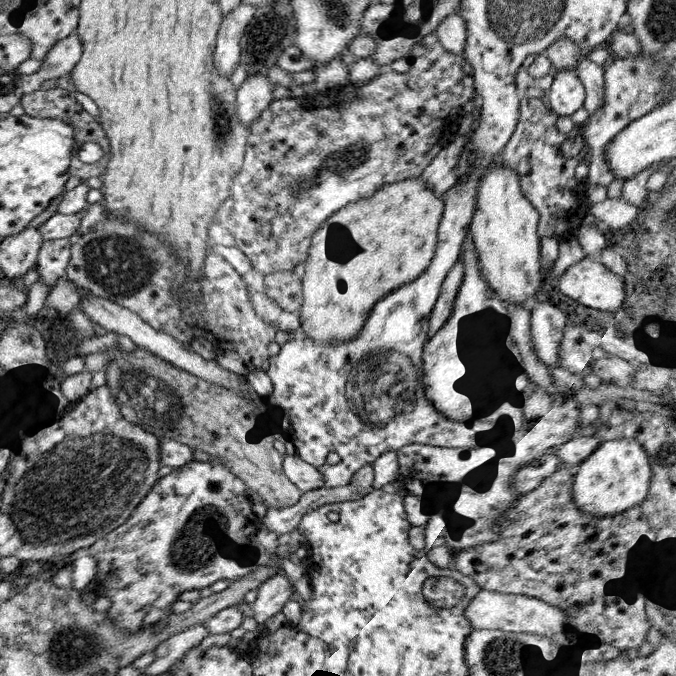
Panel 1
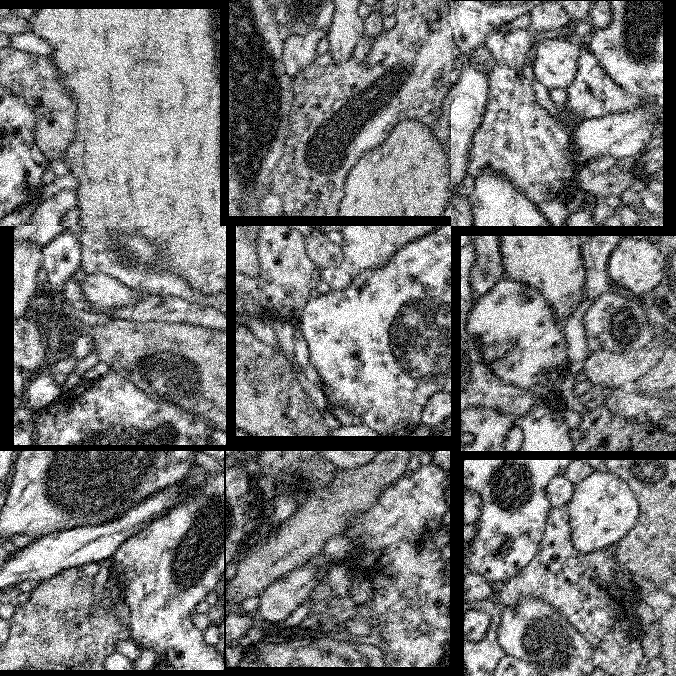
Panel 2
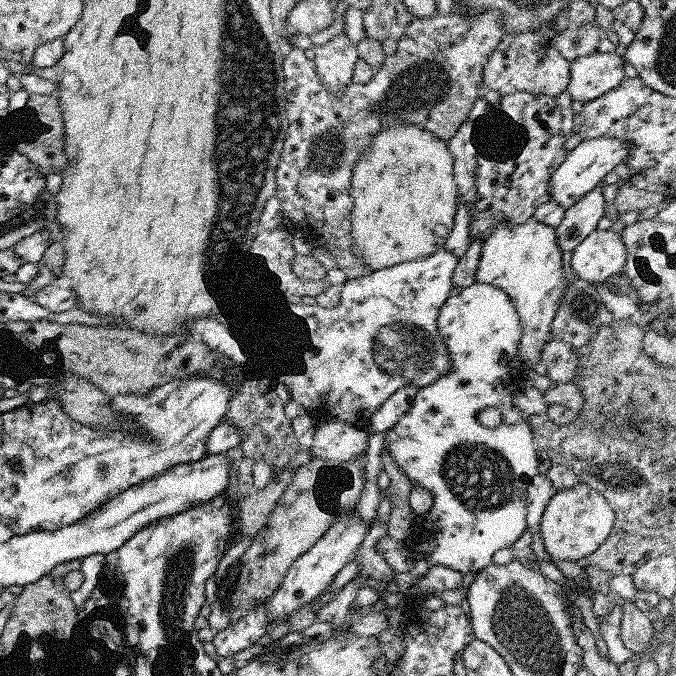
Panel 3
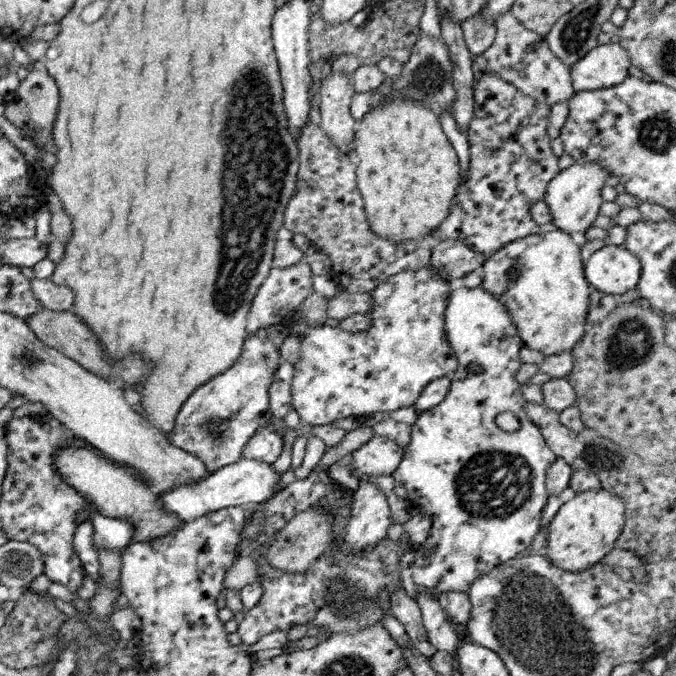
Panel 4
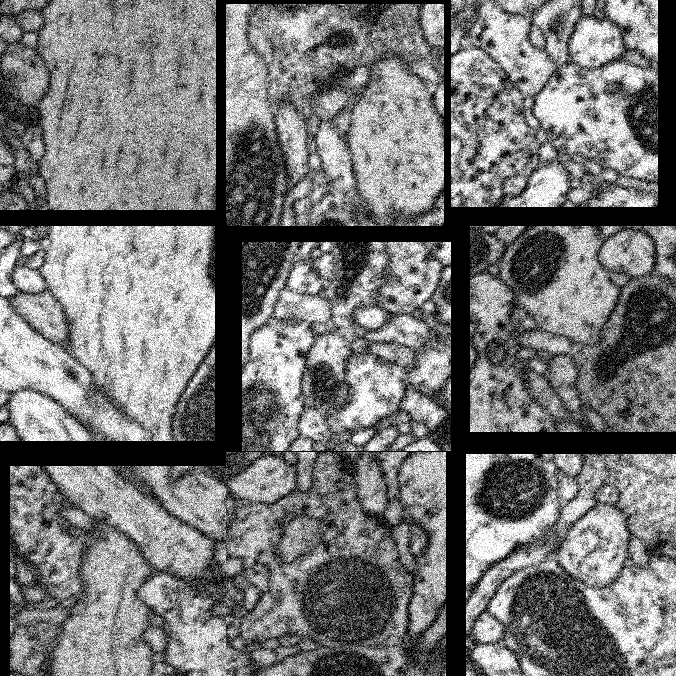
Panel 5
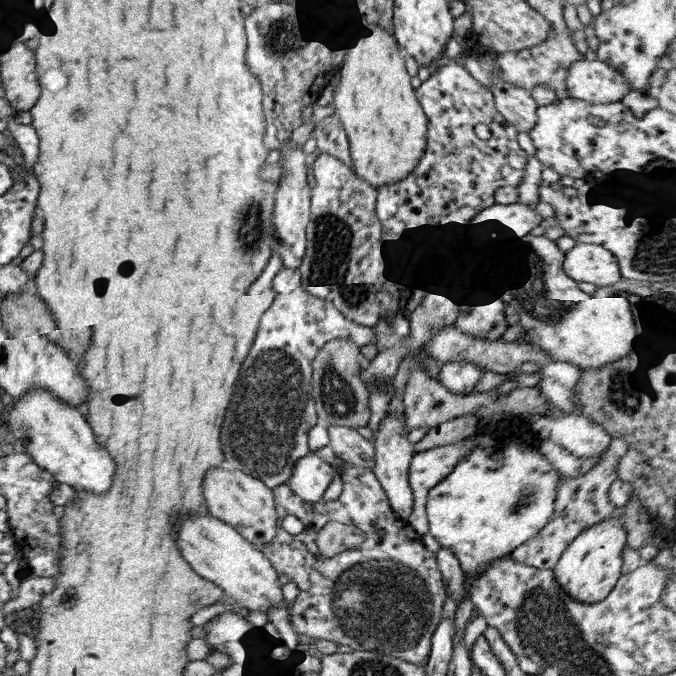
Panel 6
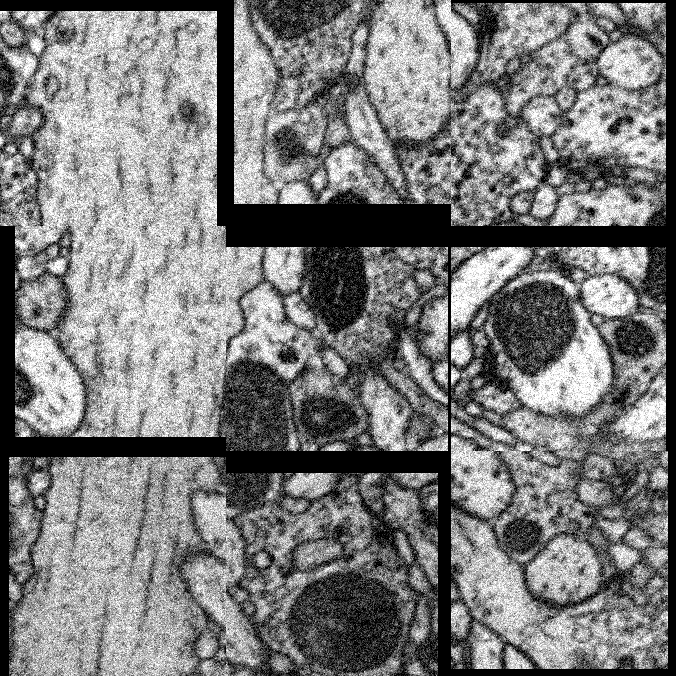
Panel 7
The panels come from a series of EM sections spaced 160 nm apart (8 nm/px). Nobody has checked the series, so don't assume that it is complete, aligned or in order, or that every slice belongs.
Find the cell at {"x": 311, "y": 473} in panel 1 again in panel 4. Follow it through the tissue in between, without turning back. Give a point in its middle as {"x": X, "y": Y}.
{"x": 380, "y": 456}

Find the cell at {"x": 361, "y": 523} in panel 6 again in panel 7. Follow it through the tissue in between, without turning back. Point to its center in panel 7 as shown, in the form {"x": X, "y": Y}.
{"x": 347, "y": 620}

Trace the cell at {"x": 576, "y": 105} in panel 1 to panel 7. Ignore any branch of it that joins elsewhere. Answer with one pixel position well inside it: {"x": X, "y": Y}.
{"x": 630, "y": 62}

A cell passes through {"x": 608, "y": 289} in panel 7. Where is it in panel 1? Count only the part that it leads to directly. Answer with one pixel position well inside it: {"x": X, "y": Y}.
{"x": 592, "y": 284}

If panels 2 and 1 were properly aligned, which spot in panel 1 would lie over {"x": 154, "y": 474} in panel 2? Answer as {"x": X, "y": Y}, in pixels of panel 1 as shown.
{"x": 142, "y": 489}

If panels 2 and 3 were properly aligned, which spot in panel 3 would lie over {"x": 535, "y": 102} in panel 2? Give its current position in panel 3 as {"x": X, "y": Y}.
{"x": 562, "y": 116}

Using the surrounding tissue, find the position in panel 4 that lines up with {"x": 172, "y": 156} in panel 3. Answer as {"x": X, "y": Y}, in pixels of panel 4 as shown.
{"x": 178, "y": 166}

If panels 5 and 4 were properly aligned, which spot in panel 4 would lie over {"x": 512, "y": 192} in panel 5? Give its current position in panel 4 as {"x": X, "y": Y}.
{"x": 531, "y": 211}

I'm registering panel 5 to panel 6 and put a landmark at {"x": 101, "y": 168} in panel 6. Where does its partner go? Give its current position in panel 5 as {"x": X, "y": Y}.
{"x": 103, "y": 163}

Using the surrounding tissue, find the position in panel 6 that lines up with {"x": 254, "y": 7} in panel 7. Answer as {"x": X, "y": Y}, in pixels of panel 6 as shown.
{"x": 238, "y": 39}

